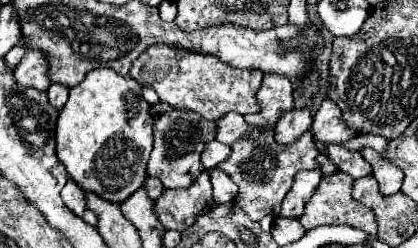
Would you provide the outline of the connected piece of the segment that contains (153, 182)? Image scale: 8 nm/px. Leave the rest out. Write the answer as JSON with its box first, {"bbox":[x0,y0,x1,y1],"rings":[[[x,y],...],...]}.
{"bbox":[143,176,165,200],"rings":[[[151,176],[147,178],[147,182],[145,182],[143,188],[147,190],[147,194],[149,194],[153,200],[157,200],[157,198],[163,194],[163,190],[165,190],[163,184],[159,182],[159,178],[151,178]]]}

